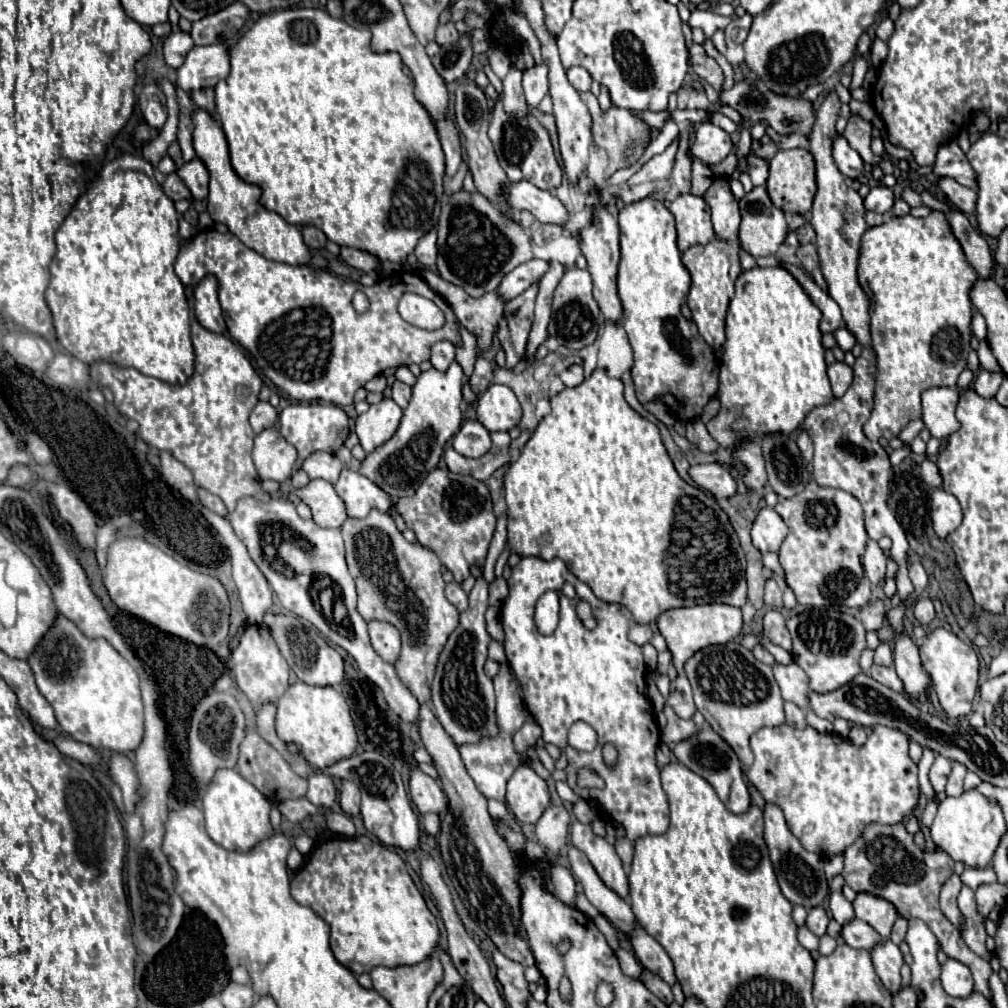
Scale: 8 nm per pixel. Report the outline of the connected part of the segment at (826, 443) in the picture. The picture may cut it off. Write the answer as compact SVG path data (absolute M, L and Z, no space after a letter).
M862 356L856 358L854 366L854 382L846 390L842 398L836 398L828 406L818 406L814 408L802 428L808 432L808 436L814 442L814 480L822 486L830 488L840 488L854 498L860 500L862 510L864 510L864 524L866 532L872 540L880 540L882 536L888 536L892 540L892 558L900 566L896 574L896 584L898 584L898 594L904 600L914 588L912 582L908 580L908 540L898 524L895 512L889 508L886 498L888 498L888 480L890 480L890 460L886 450L874 442L868 440L862 426L870 418L872 404L874 404L874 364Z

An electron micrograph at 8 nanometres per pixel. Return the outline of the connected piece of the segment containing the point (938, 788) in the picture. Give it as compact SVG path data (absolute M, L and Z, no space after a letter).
M936 756L934 764L930 768L930 784L932 784L934 792L944 792L948 774L950 774L950 760L944 756Z

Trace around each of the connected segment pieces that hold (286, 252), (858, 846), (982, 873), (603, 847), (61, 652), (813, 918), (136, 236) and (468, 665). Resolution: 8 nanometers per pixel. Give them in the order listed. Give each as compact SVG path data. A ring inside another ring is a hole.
M194 108L192 112L192 144L196 150L196 156L204 162L204 166L210 172L210 196L208 196L208 214L214 222L226 224L232 234L236 234L248 248L254 248L258 254L266 256L268 260L286 262L286 264L308 264L310 252L302 240L302 232L286 224L282 216L268 212L260 202L260 188L254 184L248 184L238 178L230 164L228 156L228 142L226 136L218 124L218 120L204 108Z
M870 824L862 832L862 836L846 848L844 852L844 870L842 876L850 888L856 892L870 892L874 896L880 896L888 902L892 902L902 918L920 918L928 924L928 928L938 938L940 948L946 952L948 958L960 960L972 970L976 990L982 992L986 998L990 998L988 990L988 976L992 974L990 962L982 960L962 940L960 930L956 930L946 916L940 912L938 906L938 894L942 890L942 884L954 874L954 860L944 850L924 852L916 846L914 836L904 828L904 824ZM884 866L894 866L894 878L888 874Z
M990 866L988 868L966 868L960 878L972 890L976 890L980 884L992 884L992 882L996 882L994 870Z
M574 822L570 826L570 840L576 848L580 848L588 856L594 870L602 878L602 882L610 890L614 890L620 898L628 898L628 894L630 894L628 876L622 870L622 862L614 850L614 846L608 844L606 838L594 836L592 828L586 824L580 824L580 822Z
M62 614L28 660L38 690L54 708L60 728L74 740L112 752L132 752L144 740L138 674L106 640L88 640Z
M814 906L808 910L808 918L806 918L806 926L812 934L816 936L824 936L826 934L826 926L828 926L828 916L824 912L822 906Z
M122 154L116 160L106 162L100 168L98 178L92 180L90 188L80 196L80 200L76 202L72 212L66 216L62 226L56 230L56 248L58 250L50 262L52 278L50 278L50 286L46 290L46 302L54 316L58 342L66 348L66 352L70 352L72 356L76 356L78 360L82 360L88 366L94 362L110 362L110 364L116 364L122 368L136 368L142 374L154 376L168 384L186 384L188 378L194 374L194 348L192 348L192 338L190 338L190 304L184 294L184 286L172 268L174 260L178 256L178 248L180 248L178 212L174 210L174 202L162 192L160 184L156 182L150 162L144 160L142 156L134 156L134 154Z
M478 578L470 592L470 608L460 614L460 626L448 638L432 682L434 714L456 746L478 744L484 738L494 738L500 734L500 726L496 720L494 686L492 680L484 674L484 662L488 658L488 646L492 642L484 620L486 608L488 584L484 582L484 578Z

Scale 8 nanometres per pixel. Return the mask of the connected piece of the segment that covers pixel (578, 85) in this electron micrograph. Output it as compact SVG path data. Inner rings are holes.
M570 68L570 70L568 70L568 80L570 80L570 84L572 84L578 92L590 92L592 78L590 78L590 74L588 74L584 68Z

